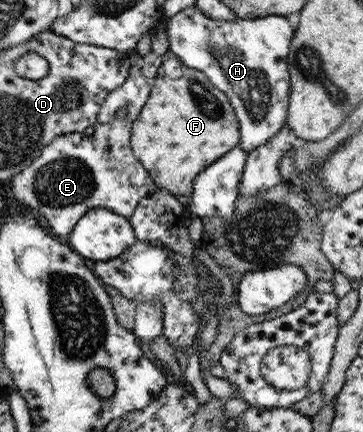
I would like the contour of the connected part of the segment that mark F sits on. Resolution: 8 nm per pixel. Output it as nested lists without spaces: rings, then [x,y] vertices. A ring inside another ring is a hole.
[[[170,51],[165,58],[168,62],[174,62],[174,66],[172,70],[161,66],[160,72],[153,78],[148,99],[136,121],[132,123],[131,150],[154,178],[158,189],[166,188],[177,196],[190,196],[196,174],[200,174],[204,168],[211,166],[226,152],[230,152],[236,144],[239,145],[238,120],[234,116],[234,108],[228,102],[228,96],[220,92],[204,73],[184,64]]]

